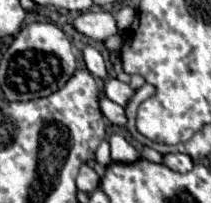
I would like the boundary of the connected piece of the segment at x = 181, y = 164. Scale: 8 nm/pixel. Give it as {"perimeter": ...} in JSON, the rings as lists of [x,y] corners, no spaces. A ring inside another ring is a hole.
{"perimeter":[[[167,153],[163,155],[163,163],[173,169],[173,171],[179,171],[179,173],[187,173],[193,169],[193,161],[191,157],[183,155],[183,153]]]}

